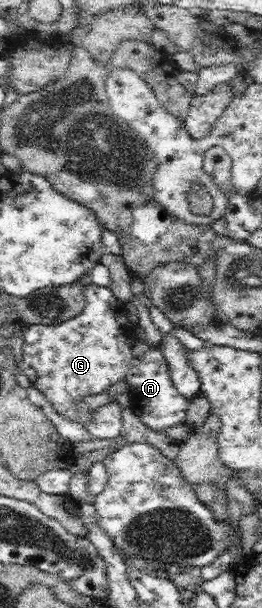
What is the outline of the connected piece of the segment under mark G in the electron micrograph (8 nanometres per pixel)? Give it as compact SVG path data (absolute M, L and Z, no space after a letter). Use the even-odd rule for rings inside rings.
M91 283L84 286L84 310L69 321L61 324L25 324L24 343L22 344L22 362L19 364L28 376L33 387L41 391L55 411L83 425L89 422L93 412L79 410L80 400L89 394L101 394L111 391L112 384L126 378L133 360L132 348L136 343L136 324L130 321L126 303L119 300L109 287Z

